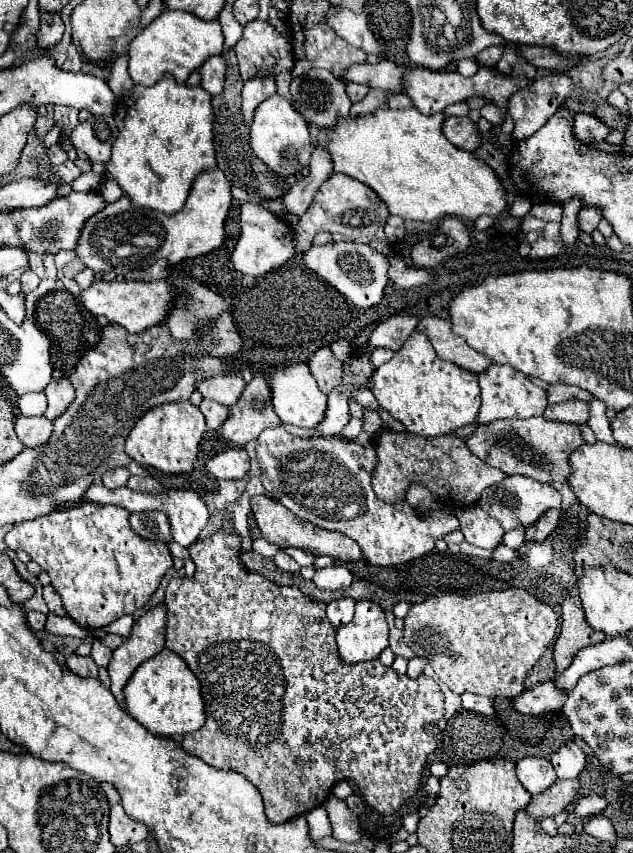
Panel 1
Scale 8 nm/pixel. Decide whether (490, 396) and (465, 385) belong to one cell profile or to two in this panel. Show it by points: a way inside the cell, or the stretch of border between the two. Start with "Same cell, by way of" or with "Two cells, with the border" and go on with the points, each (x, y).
Two cells, with the border (455, 433), (455, 430), (464, 428), (477, 419), (477, 414), (481, 407), (478, 375)

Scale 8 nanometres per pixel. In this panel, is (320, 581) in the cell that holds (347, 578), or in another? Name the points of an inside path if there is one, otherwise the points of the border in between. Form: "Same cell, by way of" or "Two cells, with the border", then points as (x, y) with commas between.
Same cell, by way of (334, 579)

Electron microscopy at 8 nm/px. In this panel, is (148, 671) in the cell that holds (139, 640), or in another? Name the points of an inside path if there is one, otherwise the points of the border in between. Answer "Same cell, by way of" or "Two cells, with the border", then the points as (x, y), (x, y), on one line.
Two cells, with the border (123, 704), (123, 688), (135, 673), (135, 670), (143, 662), (150, 660), (166, 647)

